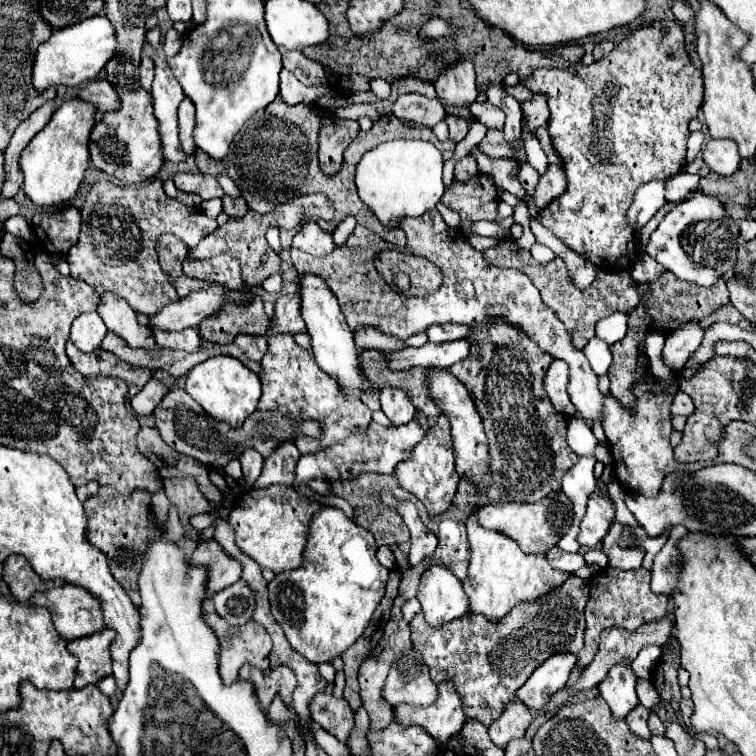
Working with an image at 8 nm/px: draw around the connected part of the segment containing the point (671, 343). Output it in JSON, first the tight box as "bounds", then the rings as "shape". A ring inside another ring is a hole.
{"bounds":[664,321,704,371],"shape":[[[688,321],[684,327],[678,327],[674,333],[666,337],[664,343],[664,363],[672,371],[682,371],[686,359],[700,347],[704,339],[704,329],[700,327],[698,321]]]}

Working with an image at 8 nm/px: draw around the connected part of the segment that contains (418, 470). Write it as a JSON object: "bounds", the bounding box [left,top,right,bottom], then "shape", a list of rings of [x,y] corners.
{"bounds":[394,417,460,515],"shape":[[[446,417],[436,419],[436,423],[430,427],[424,439],[414,447],[412,457],[398,463],[394,475],[406,491],[414,493],[426,505],[430,515],[440,515],[450,507],[460,477],[454,469],[454,445],[452,445],[450,421]]]}

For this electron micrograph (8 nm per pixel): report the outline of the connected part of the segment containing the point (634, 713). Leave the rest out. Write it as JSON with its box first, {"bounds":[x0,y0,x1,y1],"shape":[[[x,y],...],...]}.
{"bounds":[626,705,650,739],"shape":[[[636,705],[636,707],[626,715],[626,723],[630,723],[630,729],[632,729],[636,735],[642,735],[644,739],[650,737],[650,729],[648,729],[648,725],[646,725],[648,715],[650,715],[650,711],[648,711],[646,707],[642,707],[642,705]]]}

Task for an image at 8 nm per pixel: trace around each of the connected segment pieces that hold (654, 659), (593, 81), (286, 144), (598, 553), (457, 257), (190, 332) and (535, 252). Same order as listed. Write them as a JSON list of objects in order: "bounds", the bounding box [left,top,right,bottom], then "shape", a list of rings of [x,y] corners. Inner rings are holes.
[{"bounds":[634,645,662,679],"shape":[[[646,645],[638,657],[634,659],[634,671],[638,671],[638,677],[642,679],[650,679],[652,677],[652,669],[654,665],[660,661],[662,649],[658,645]]]},{"bounds":[524,21,704,271],"shape":[[[654,21],[634,31],[616,49],[594,61],[592,65],[576,63],[568,69],[536,69],[524,85],[548,97],[550,121],[548,131],[558,151],[568,187],[552,203],[540,209],[538,221],[550,229],[560,241],[602,271],[626,271],[640,257],[640,239],[632,227],[622,227],[634,193],[642,183],[652,179],[668,179],[678,173],[686,157],[686,141],[690,137],[688,123],[696,117],[704,99],[704,77],[696,69],[684,49],[684,33],[676,21]]]},{"bounds":[196,95,410,229],"shape":[[[278,95],[266,109],[258,111],[250,123],[236,135],[234,147],[230,147],[228,159],[212,159],[210,155],[196,151],[196,163],[202,173],[210,175],[228,175],[242,195],[248,199],[248,207],[258,213],[268,213],[276,205],[286,203],[298,195],[304,195],[304,191],[322,191],[336,209],[336,219],[326,229],[334,229],[346,215],[354,215],[360,223],[372,221],[374,213],[364,205],[364,201],[356,193],[354,175],[356,165],[362,159],[366,151],[372,147],[388,141],[388,139],[402,139],[410,137],[410,123],[402,123],[396,117],[382,117],[374,123],[374,127],[368,133],[358,133],[358,137],[348,145],[344,153],[342,171],[336,175],[324,175],[318,165],[318,131],[320,131],[320,117],[316,103],[300,103],[300,105],[286,105],[284,99]],[[388,119],[388,121],[384,121]]]},{"bounds":[584,549,608,569],"shape":[[[590,549],[584,554],[587,564],[596,563],[602,569],[608,567],[608,557],[601,549]]]},{"bounds":[291,209,604,423],"shape":[[[430,209],[426,215],[416,219],[404,217],[400,221],[400,227],[404,229],[406,237],[410,237],[410,251],[444,257],[444,283],[436,293],[428,297],[410,297],[408,303],[404,295],[394,293],[394,289],[390,289],[388,283],[378,277],[372,259],[378,251],[388,247],[388,243],[362,225],[356,225],[354,233],[342,247],[336,247],[330,255],[324,257],[315,257],[291,247],[292,263],[300,277],[318,275],[320,279],[324,279],[324,283],[336,295],[338,305],[354,331],[358,331],[358,327],[370,325],[378,327],[386,335],[394,335],[406,341],[414,333],[426,331],[430,323],[472,325],[484,323],[488,321],[488,317],[506,317],[510,323],[522,327],[526,335],[530,335],[530,339],[534,339],[546,353],[556,359],[564,359],[570,365],[568,395],[576,411],[582,413],[582,417],[590,423],[604,419],[604,395],[598,389],[596,373],[590,369],[586,355],[572,347],[570,333],[566,331],[562,321],[558,321],[554,311],[542,303],[538,289],[522,271],[488,265],[482,253],[472,249],[458,229],[448,227],[436,209]]]},{"bounds":[154,328,201,353],"shape":[[[186,328],[186,331],[180,331],[180,333],[154,331],[154,337],[158,345],[164,345],[166,349],[184,350],[189,353],[199,349],[201,340],[196,328]]]},{"bounds":[530,243,556,263],"shape":[[[534,243],[534,247],[530,249],[530,253],[532,253],[532,257],[534,257],[538,263],[550,263],[550,261],[556,257],[554,251],[548,249],[548,247],[542,245],[542,243]]]}]

